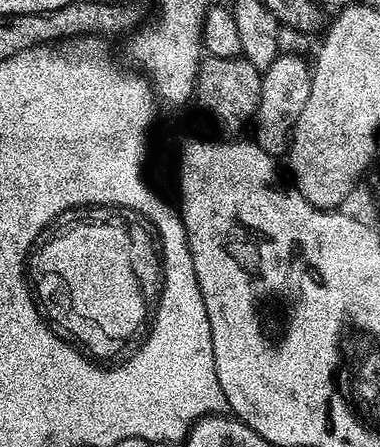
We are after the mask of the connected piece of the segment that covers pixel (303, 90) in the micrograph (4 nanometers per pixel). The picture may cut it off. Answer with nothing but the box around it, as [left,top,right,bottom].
[255,51,312,159]

